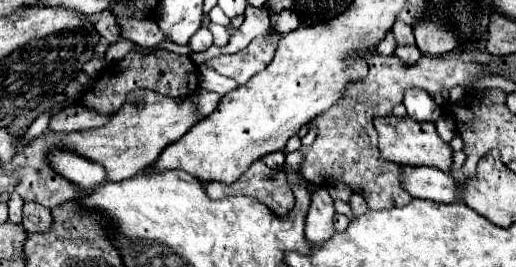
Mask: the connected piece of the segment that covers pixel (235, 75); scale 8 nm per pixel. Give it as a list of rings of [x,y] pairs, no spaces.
[[[269,32],[269,36],[255,38],[251,44],[236,54],[221,54],[205,62],[205,66],[215,72],[233,78],[237,84],[245,84],[257,72],[269,66],[269,58],[273,58],[275,44],[281,38],[279,32]]]

